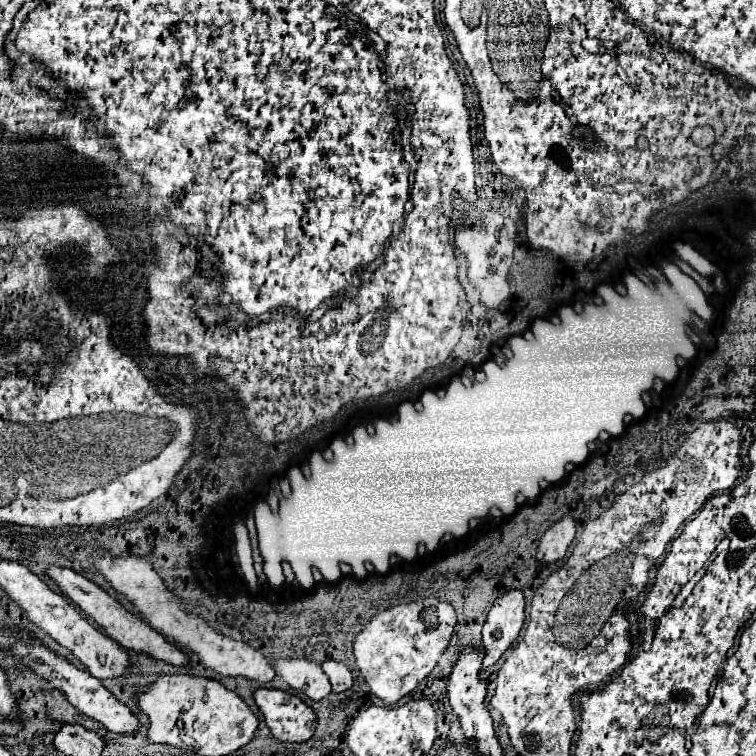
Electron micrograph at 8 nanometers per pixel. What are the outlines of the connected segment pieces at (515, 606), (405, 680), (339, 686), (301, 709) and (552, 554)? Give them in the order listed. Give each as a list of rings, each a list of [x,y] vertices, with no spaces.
[[[510,589],[494,601],[482,629],[482,645],[486,649],[484,669],[494,665],[500,655],[518,639],[522,623],[524,595],[520,589]]]
[[[434,597],[380,609],[368,623],[364,623],[362,631],[354,637],[352,643],[356,665],[372,693],[384,703],[396,703],[406,693],[414,691],[446,649],[454,625],[456,613],[452,605]]]
[[[332,659],[324,661],[322,671],[328,675],[332,691],[340,693],[340,691],[346,691],[346,689],[352,687],[352,673],[348,671],[348,667],[344,663],[338,663],[338,661],[332,661]]]
[[[260,687],[254,691],[254,701],[274,739],[282,743],[302,743],[314,735],[316,713],[300,697],[282,689]]]
[[[564,515],[560,521],[548,527],[546,533],[542,535],[538,545],[538,561],[552,563],[562,559],[574,535],[576,535],[576,521],[570,515]]]

